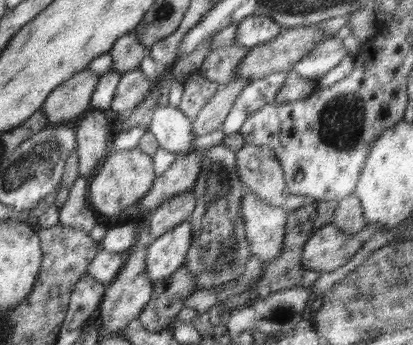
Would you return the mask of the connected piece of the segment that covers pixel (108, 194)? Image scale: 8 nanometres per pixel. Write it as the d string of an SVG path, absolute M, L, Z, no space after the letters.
M140 148L108 153L105 162L98 167L87 186L90 208L105 216L119 215L147 194L155 178L152 156Z

